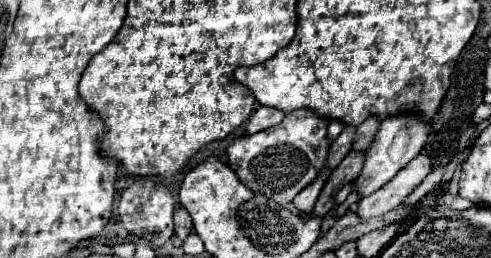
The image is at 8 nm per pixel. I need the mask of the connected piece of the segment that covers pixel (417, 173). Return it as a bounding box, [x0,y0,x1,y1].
[357,154,431,220]

